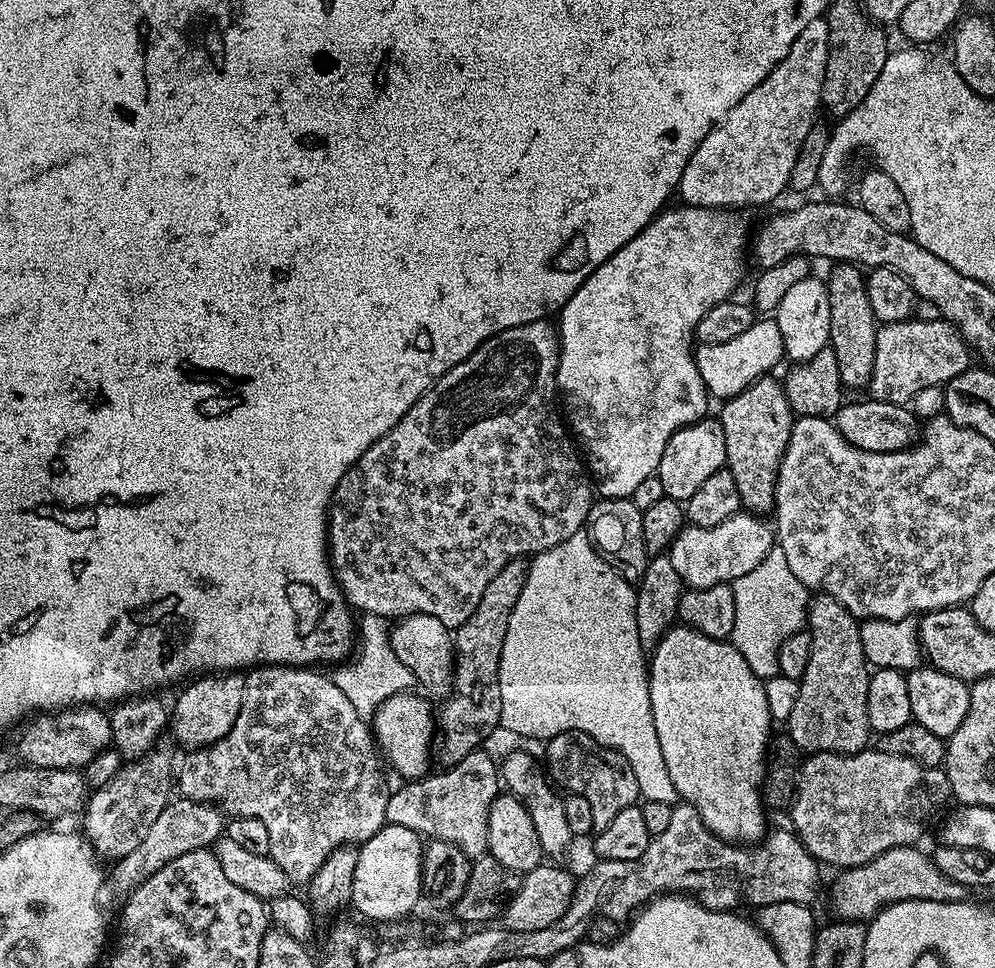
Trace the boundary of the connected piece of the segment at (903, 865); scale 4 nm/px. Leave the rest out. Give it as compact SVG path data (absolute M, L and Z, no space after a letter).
M909 846L907 848L891 848L878 858L866 862L857 868L846 868L839 873L840 876L832 884L832 904L836 907L836 916L842 920L854 920L867 922L876 913L880 912L887 904L897 904L907 900L933 900L934 902L958 902L965 899L966 890L954 878L946 878L938 866L934 866L931 855L926 851L919 852L919 847Z

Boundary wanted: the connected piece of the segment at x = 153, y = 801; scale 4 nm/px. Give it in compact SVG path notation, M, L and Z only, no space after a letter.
M149 747L144 755L125 763L124 767L118 770L118 774L114 774L114 778L110 778L110 782L106 782L106 786L95 789L89 795L82 809L83 835L91 844L92 849L96 851L97 857L103 858L105 861L108 859L109 862L120 860L126 854L131 854L142 843L142 838L146 838L151 824L158 819L158 814L162 814L162 810L173 799L173 796L174 760L172 764L172 752L168 748Z

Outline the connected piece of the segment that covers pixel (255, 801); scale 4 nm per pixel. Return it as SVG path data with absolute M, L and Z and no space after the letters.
M257 666L244 676L244 693L242 694L242 710L238 710L238 718L234 722L234 726L230 730L230 734L226 734L216 744L210 744L207 748L192 750L187 753L188 757L184 761L179 761L178 764L178 792L183 799L186 800L202 800L205 802L215 802L225 813L231 814L233 817L238 816L253 816L258 818L258 822L262 822L262 826L266 826L266 830L270 833L270 855L274 862L278 862L278 866L282 866L282 870L288 875L289 881L304 880L303 882L311 881L312 875L318 870L318 866L322 866L322 862L326 862L326 858L331 852L344 845L359 846L364 841L370 839L374 833L384 827L386 823L386 802L388 801L390 792L389 789L384 789L384 776L380 773L380 768L376 765L377 751L374 749L374 737L370 731L369 723L354 710L354 706L350 703L350 698L346 698L346 694L342 694L342 690L338 690L338 686L332 681L331 675L325 674L323 671L313 670L311 667L305 666L302 668L293 668L291 666Z

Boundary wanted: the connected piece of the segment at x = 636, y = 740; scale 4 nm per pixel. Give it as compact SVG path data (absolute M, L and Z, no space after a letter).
M581 530L570 534L566 542L558 542L545 552L537 552L528 564L528 577L522 586L522 594L518 594L518 602L510 614L510 626L506 630L506 638L502 646L500 659L500 689L502 690L502 714L500 722L503 731L513 732L516 736L529 736L532 740L547 742L553 736L563 732L582 732L596 744L604 748L612 748L634 770L634 778L638 782L638 790L644 800L650 802L666 802L675 805L680 800L678 790L674 790L674 781L670 779L670 770L666 770L666 758L662 758L662 746L658 743L658 730L654 730L654 714L650 706L650 690L648 689L648 666L646 649L638 638L638 614L636 613L636 588L629 577L619 573L596 552L587 531Z

